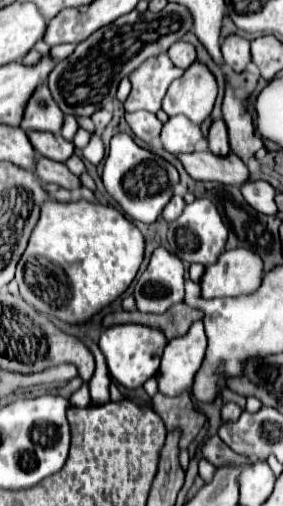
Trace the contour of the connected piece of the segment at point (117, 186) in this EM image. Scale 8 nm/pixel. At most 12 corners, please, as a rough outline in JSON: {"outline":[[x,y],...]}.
{"outline":[[122,132],[102,182],[130,218],[152,224],[178,170]]}

